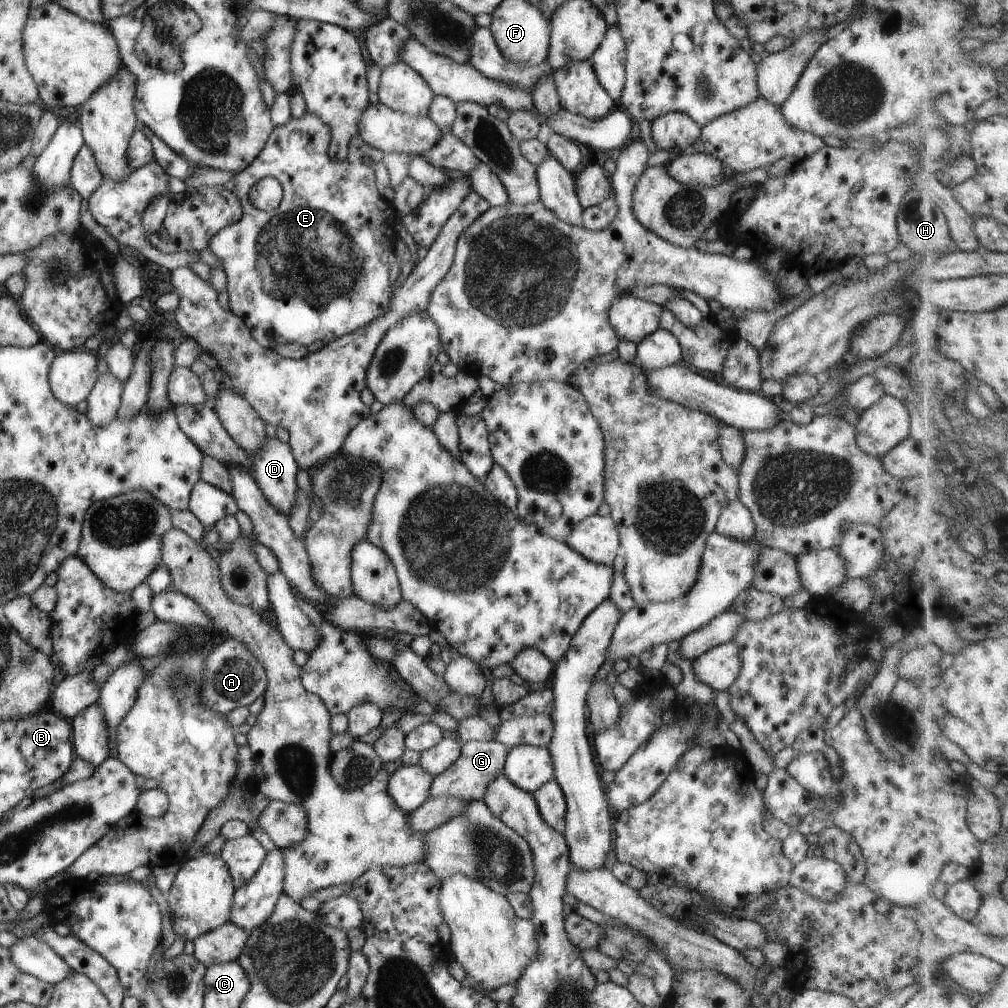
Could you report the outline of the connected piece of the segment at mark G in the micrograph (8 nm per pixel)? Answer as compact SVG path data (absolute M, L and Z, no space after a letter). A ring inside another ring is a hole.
M469 740L463 742L457 760L431 780L429 798L437 798L439 794L447 794L451 798L459 798L459 800L467 800L467 802L482 801L487 784L493 782L499 774L502 774L505 756L509 749L510 747L507 745L493 740Z

